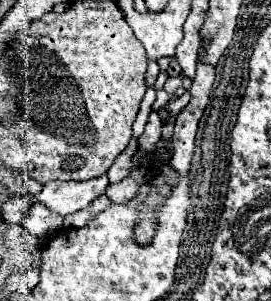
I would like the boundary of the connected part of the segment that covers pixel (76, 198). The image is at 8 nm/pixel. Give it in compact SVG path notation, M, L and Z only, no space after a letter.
M99 175L95 179L81 181L81 183L79 181L51 181L43 187L39 195L35 195L35 199L41 205L65 217L69 213L89 207L93 199L105 193L107 185L109 185L107 175Z

